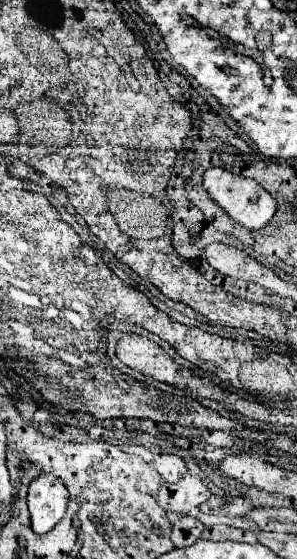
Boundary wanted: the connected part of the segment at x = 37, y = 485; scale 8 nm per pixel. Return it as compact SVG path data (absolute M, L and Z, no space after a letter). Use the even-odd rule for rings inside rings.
M42 474L30 482L28 488L30 528L34 534L50 532L66 512L68 490L52 474Z

